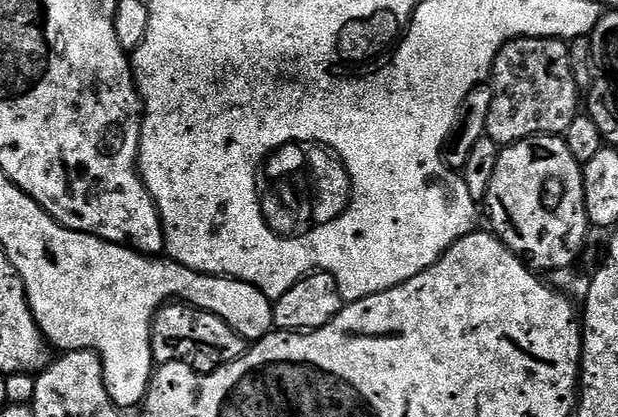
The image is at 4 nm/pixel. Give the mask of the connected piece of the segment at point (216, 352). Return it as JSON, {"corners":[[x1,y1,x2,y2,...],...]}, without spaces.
{"corners":[[184,303,162,305,153,316,153,329,149,332,149,346,154,362,158,366,169,361,178,361,190,365,195,372,213,373,219,367,239,359,245,354,247,342,223,319,211,315,202,309,195,309]]}

